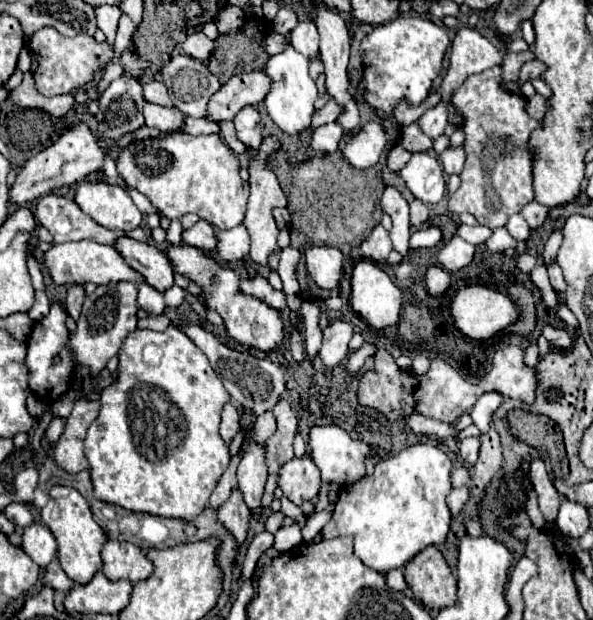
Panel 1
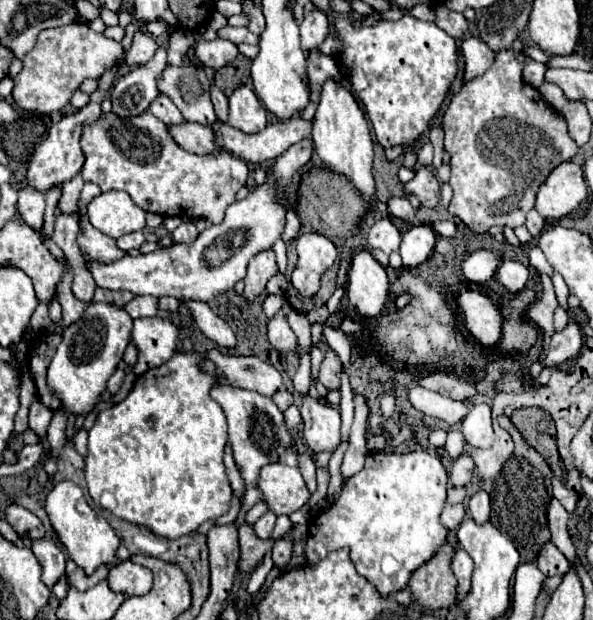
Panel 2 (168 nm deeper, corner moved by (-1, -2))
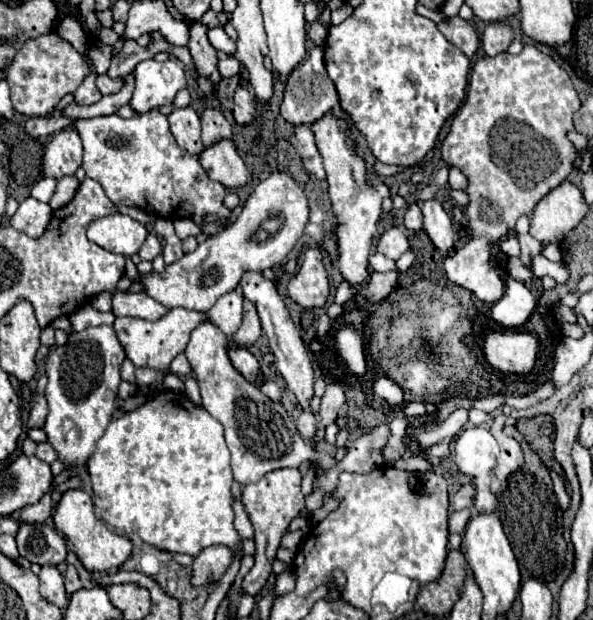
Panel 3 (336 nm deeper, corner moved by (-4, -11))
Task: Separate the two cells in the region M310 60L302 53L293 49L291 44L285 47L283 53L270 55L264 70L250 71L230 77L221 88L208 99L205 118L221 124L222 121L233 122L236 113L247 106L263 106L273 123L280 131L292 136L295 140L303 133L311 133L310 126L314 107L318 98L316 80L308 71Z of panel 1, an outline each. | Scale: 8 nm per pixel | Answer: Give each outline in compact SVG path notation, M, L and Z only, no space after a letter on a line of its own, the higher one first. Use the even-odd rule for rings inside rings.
M288 44L283 53L270 55L267 65L264 66L264 72L271 77L272 87L265 97L263 109L280 131L292 136L295 140L303 133L311 133L311 120L316 113L314 103L318 98L318 90L316 80L311 78L308 71L309 64L310 60L307 57Z
M264 70L233 75L226 83L221 84L221 88L208 99L205 118L218 124L221 124L222 121L233 122L236 113L239 113L243 107L263 105L271 87L271 77L268 77Z

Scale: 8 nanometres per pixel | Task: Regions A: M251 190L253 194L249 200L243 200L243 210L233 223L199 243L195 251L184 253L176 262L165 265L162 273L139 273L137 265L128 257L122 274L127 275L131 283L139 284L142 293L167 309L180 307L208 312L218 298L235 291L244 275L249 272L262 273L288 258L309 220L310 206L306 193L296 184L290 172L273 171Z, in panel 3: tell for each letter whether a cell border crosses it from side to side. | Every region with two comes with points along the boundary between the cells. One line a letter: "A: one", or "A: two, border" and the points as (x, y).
A: one

